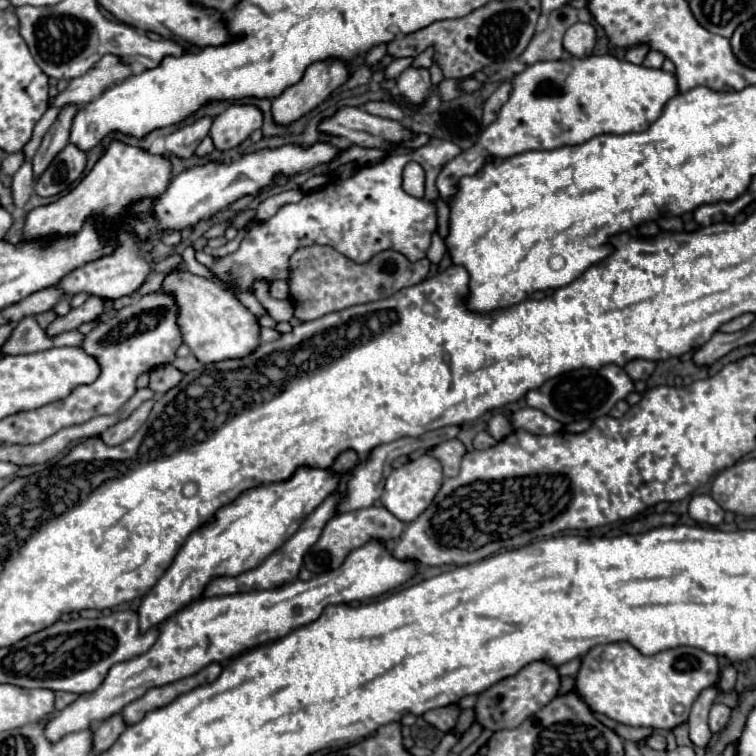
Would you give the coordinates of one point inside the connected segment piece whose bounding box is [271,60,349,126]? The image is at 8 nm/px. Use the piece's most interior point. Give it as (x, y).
(320, 79)

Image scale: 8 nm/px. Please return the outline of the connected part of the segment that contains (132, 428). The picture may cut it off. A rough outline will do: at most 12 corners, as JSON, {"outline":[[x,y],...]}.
{"outline":[[155,400],[101,434],[109,446],[129,440],[147,420]]}

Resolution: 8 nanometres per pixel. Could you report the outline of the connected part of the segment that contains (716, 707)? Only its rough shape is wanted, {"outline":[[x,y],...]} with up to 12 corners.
{"outline":[[713,704],[709,728],[713,734],[723,730],[731,718],[731,708]]}

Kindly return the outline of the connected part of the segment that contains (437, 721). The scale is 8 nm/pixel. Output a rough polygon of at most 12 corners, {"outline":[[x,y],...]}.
{"outline":[[457,706],[425,712],[423,718],[435,728],[449,732],[459,716]]}

